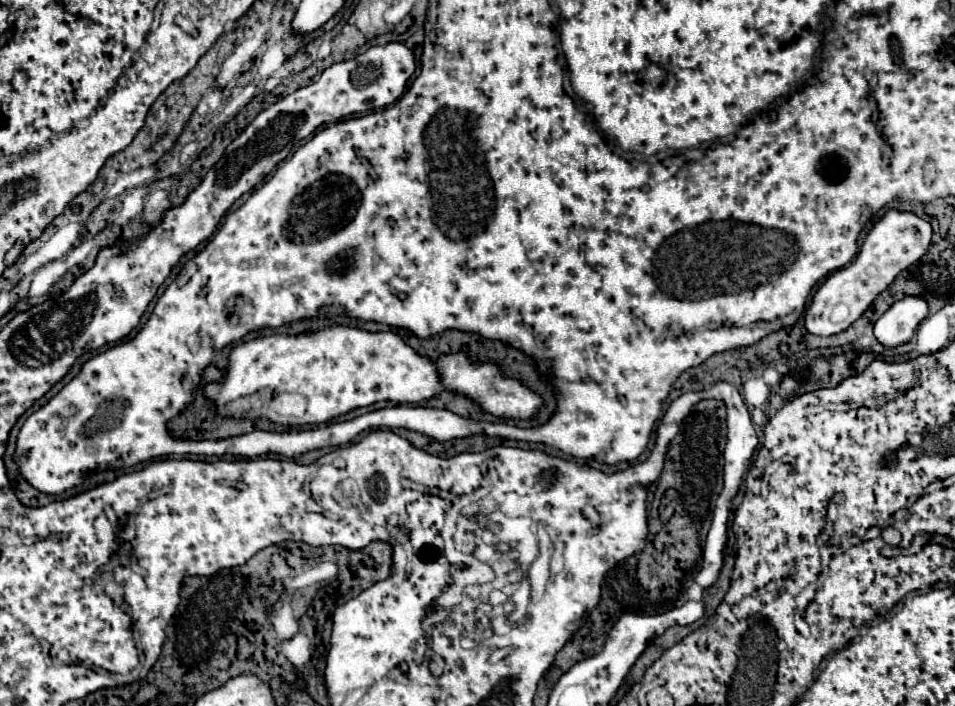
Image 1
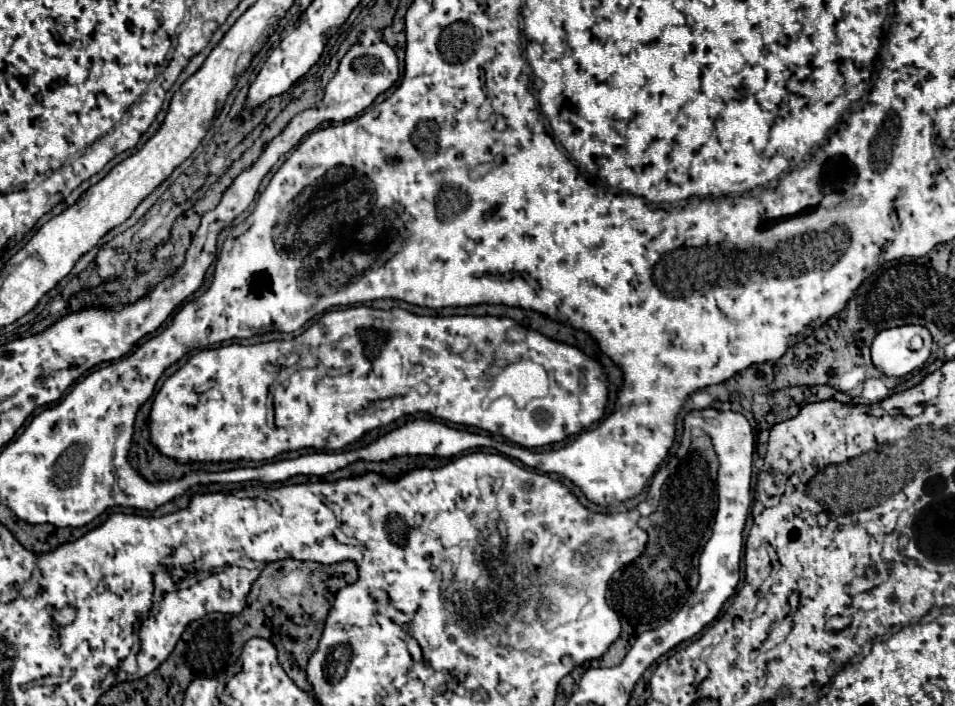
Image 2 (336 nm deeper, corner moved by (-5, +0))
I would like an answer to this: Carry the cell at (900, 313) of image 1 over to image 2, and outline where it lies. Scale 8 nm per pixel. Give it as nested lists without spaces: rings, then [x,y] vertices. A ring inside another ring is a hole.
[[[923,326],[883,330],[871,346],[873,366],[889,378],[901,378],[921,368],[931,354],[931,334]]]

